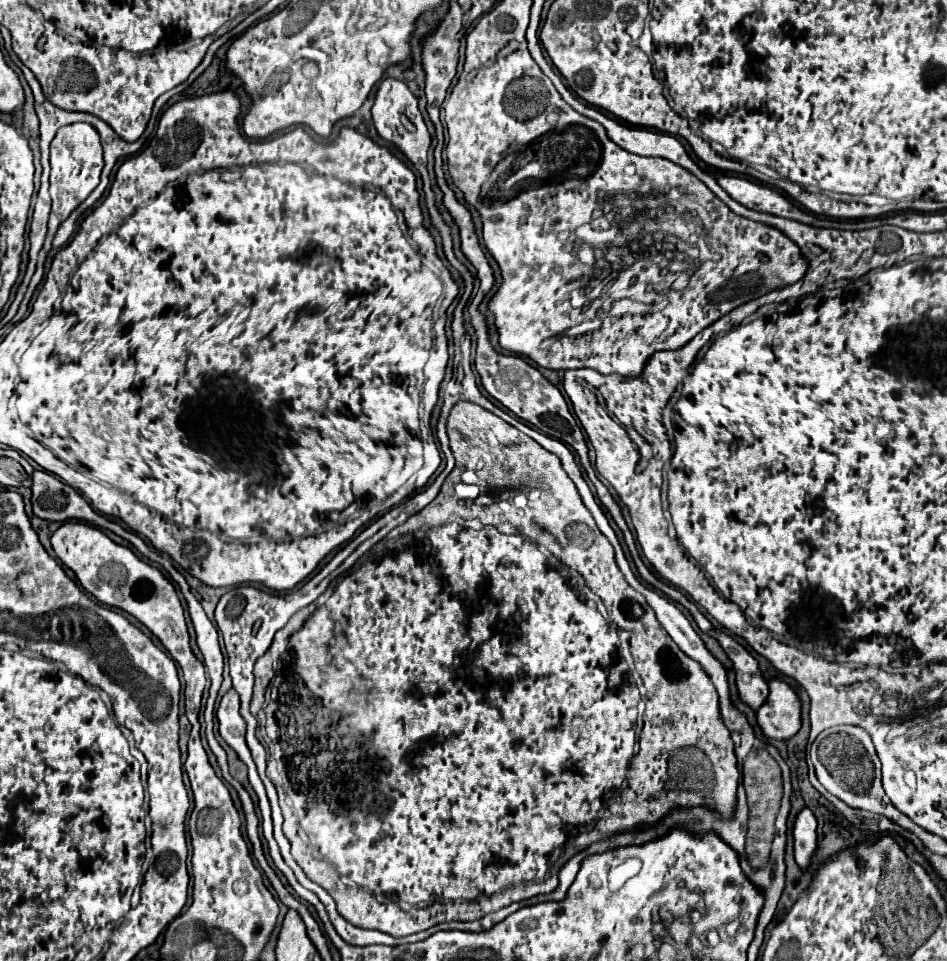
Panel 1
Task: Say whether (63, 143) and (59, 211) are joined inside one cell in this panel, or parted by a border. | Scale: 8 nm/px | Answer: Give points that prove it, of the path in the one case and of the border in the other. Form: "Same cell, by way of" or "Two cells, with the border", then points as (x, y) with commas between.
Same cell, by way of (64, 184), (63, 209)

